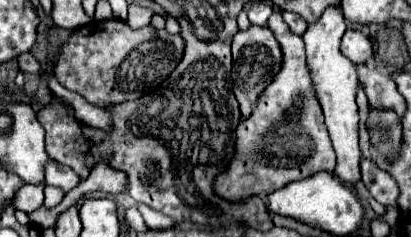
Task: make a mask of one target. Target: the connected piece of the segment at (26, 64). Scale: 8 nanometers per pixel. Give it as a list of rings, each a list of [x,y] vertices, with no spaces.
[[[31,53],[19,55],[19,67],[23,73],[39,73],[39,63]]]

